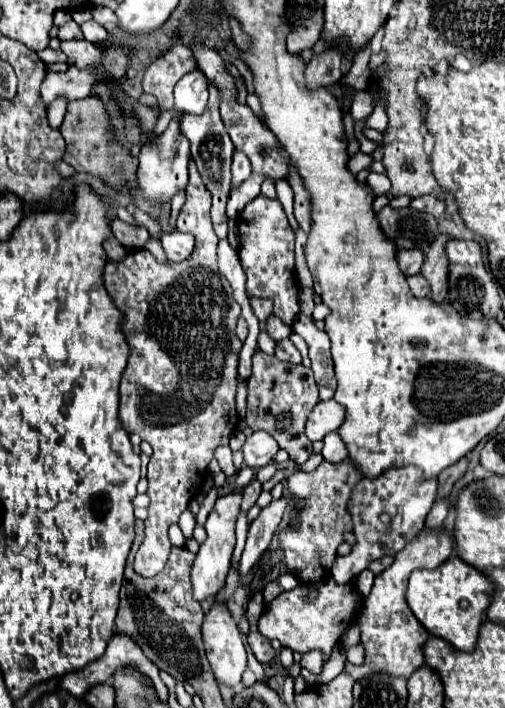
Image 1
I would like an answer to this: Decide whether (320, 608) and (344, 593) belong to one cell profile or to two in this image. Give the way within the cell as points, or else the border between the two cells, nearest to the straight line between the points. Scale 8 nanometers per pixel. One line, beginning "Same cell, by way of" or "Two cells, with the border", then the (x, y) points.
Same cell, by way of (320, 605)

